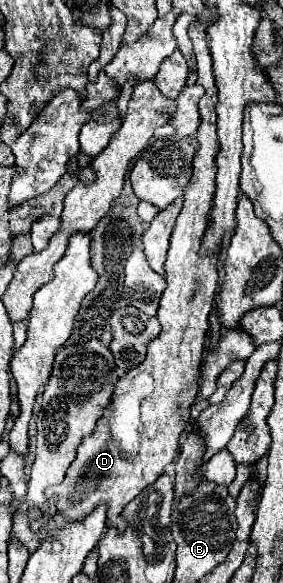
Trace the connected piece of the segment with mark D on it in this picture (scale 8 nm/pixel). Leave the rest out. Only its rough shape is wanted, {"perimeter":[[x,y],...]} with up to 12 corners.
{"perimeter":[[209,23],[189,29],[199,149],[165,261],[161,333],[129,369],[55,497],[59,523],[121,511],[179,453],[217,259]]}

